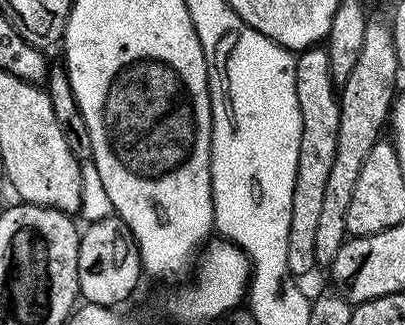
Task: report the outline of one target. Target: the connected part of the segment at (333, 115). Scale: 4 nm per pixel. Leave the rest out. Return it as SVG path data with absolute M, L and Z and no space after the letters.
M311 46L297 56L295 83L303 130L300 131L300 153L292 187L292 223L288 223L288 271L298 278L316 269L316 231L328 175L336 159L336 135L340 135L339 90L334 84L325 48Z

